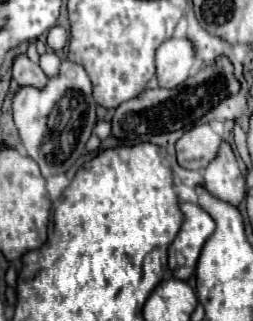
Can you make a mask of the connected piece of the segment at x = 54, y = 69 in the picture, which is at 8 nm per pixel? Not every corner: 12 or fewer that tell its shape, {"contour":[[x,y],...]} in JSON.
{"contour":[[46,51],[40,67],[48,77],[60,73],[60,55]]}

